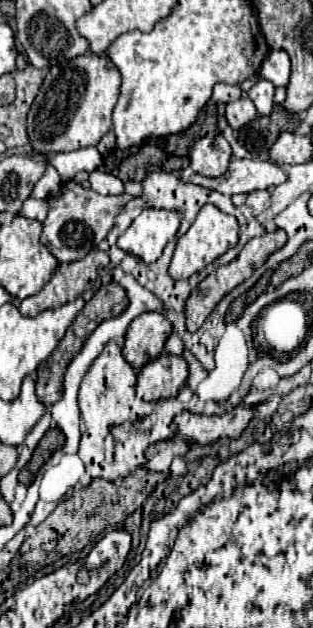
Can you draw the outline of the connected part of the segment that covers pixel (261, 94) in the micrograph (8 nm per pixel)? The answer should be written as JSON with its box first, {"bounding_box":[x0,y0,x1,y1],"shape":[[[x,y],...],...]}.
{"bounding_box":[248,80,274,116],"shape":[[[260,80],[256,86],[248,90],[248,98],[254,102],[260,116],[268,116],[272,112],[272,98],[274,98],[274,84],[268,80]]]}

